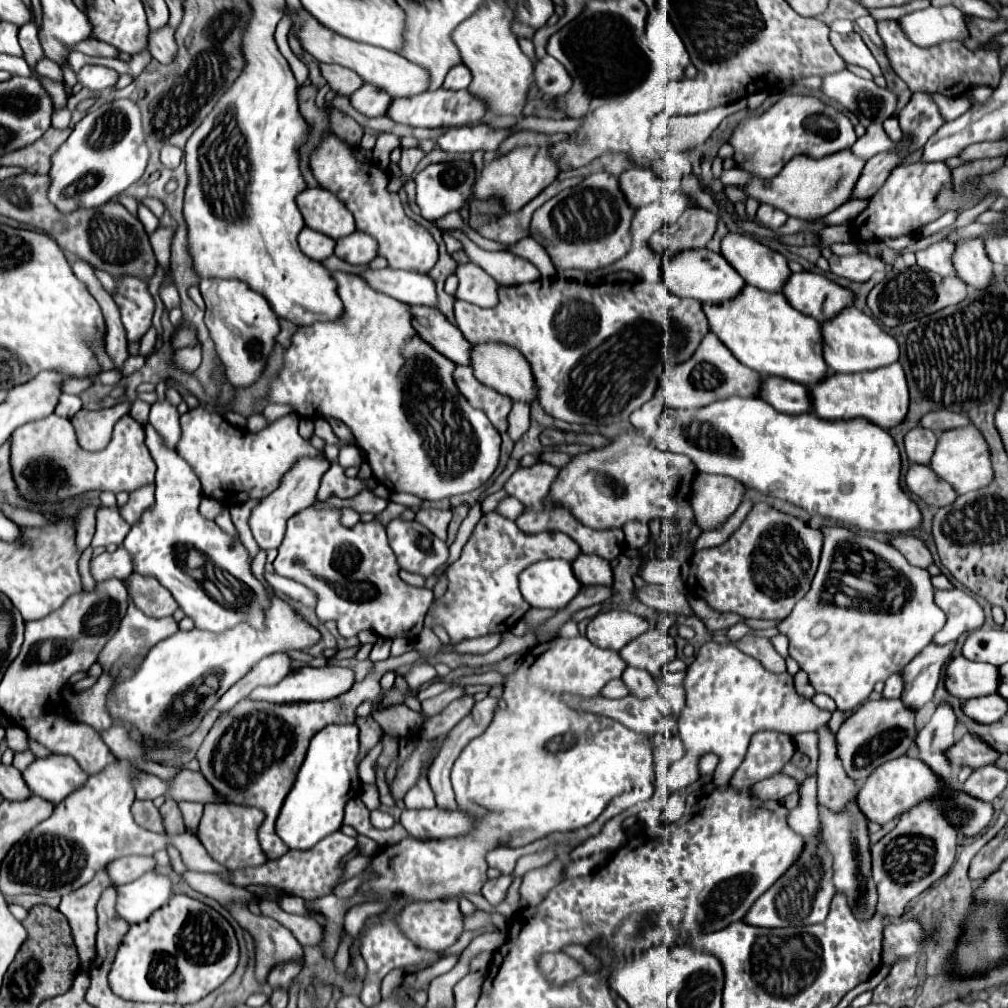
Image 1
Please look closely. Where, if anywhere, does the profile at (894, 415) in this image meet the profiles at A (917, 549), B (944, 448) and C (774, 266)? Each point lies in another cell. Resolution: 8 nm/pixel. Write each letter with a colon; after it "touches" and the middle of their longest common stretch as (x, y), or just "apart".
A: apart
B: apart
C: apart

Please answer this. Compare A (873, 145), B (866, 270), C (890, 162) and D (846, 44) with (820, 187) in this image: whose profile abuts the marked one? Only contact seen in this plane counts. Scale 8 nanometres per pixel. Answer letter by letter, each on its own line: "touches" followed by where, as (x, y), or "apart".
A: touches (856, 155)
B: apart
C: touches (856, 180)
D: apart

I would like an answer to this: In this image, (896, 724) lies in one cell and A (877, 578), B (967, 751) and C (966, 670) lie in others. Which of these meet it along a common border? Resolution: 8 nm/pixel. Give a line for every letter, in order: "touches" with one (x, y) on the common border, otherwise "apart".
A: touches (861, 704)
B: apart
C: apart

